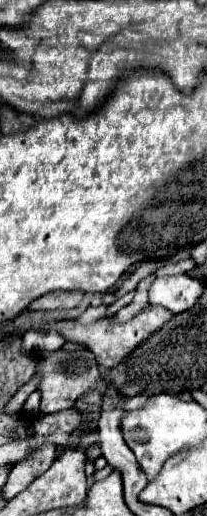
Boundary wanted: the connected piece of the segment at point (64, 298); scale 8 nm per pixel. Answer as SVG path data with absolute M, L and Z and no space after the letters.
M53 291L39 299L35 299L29 309L31 311L51 311L51 309L73 309L83 301L81 291Z

